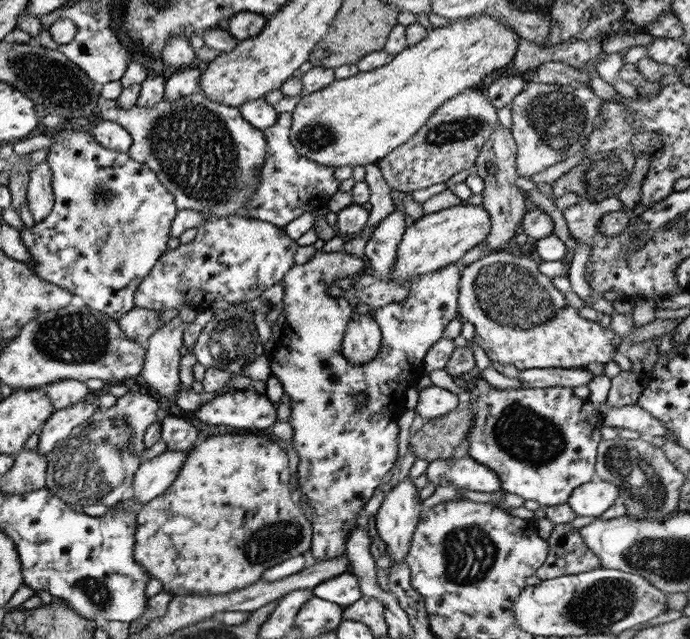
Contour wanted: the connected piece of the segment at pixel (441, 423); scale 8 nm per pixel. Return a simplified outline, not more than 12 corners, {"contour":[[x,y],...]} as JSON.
{"contour":[[464,378],[458,405],[410,435],[416,459],[446,460],[473,421]]}

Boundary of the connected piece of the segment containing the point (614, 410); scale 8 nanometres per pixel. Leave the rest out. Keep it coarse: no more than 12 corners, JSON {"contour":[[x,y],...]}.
{"contour":[[638,404],[596,407],[603,425],[666,436],[666,425]]}

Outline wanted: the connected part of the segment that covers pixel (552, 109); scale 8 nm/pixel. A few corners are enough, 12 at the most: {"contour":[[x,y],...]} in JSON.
{"contour":[[532,80],[515,96],[517,177],[586,145],[603,100]]}

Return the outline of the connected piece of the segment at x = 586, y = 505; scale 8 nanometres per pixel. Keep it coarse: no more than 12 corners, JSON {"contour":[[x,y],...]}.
{"contour":[[595,479],[575,488],[567,503],[577,516],[598,518],[620,490]]}

